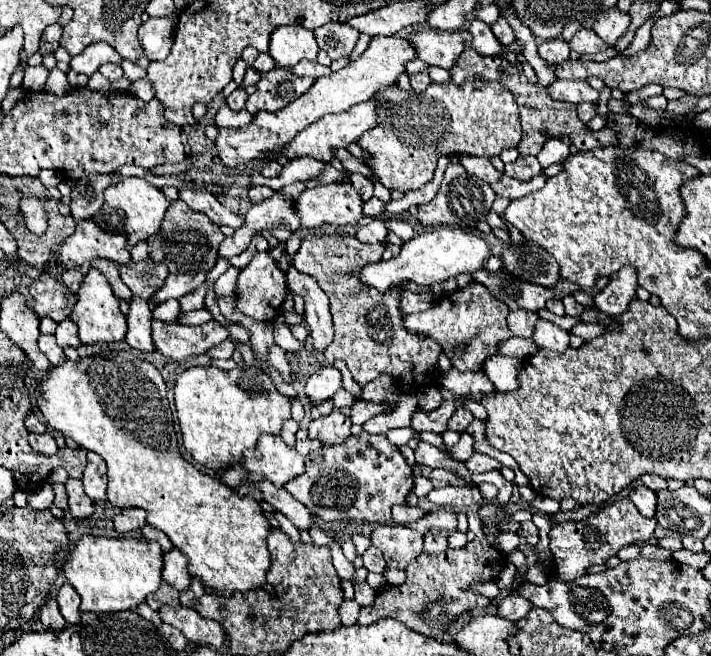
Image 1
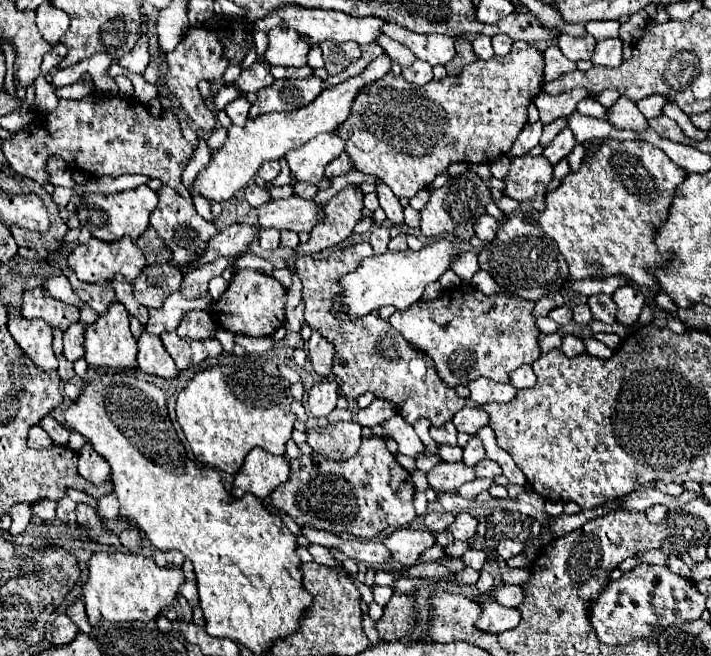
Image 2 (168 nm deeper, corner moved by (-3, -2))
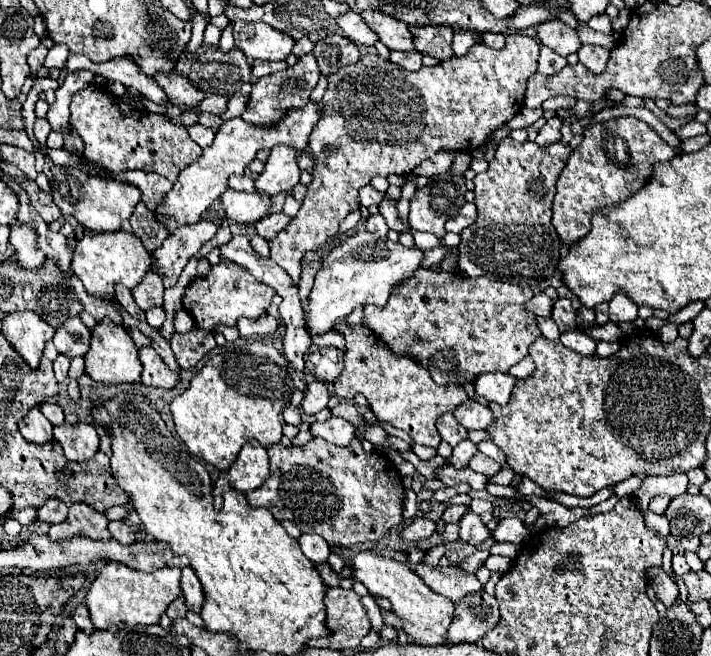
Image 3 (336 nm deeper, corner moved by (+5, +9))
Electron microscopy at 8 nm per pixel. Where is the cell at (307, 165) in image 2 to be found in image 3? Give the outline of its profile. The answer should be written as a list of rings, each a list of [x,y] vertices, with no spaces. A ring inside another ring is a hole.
[[[278,144],[270,150],[270,156],[266,160],[266,168],[256,180],[258,192],[266,192],[270,196],[276,196],[282,190],[292,190],[300,180],[300,168],[298,168],[298,150],[288,148],[286,144]]]

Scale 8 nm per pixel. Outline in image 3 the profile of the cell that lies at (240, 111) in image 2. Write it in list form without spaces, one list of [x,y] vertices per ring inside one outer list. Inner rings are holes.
[[[210,94],[200,104],[200,110],[216,114],[216,116],[220,116],[222,112],[226,112],[226,108],[228,108],[228,96],[220,96],[220,94]]]

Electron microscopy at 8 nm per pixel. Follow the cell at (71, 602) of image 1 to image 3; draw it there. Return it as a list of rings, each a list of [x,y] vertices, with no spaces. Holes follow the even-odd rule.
[[[84,604],[76,606],[76,610],[74,610],[74,614],[72,614],[72,620],[74,620],[74,622],[76,622],[76,626],[78,626],[80,630],[84,630],[86,634],[94,632],[94,624],[90,622],[90,616],[88,616],[88,608],[86,608]]]

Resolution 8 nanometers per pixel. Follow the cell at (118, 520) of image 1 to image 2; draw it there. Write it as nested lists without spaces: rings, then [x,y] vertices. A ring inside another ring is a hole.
[[[130,527],[130,529],[124,529],[120,535],[120,543],[122,547],[126,547],[128,551],[138,551],[142,547],[142,533],[138,527]]]

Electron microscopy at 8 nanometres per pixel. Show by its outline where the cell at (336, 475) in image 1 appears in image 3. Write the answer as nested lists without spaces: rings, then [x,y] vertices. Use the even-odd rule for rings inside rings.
[[[312,438],[304,446],[268,446],[270,456],[270,478],[256,490],[248,492],[246,498],[254,508],[268,508],[276,520],[292,520],[302,532],[322,536],[330,546],[354,546],[360,542],[378,542],[392,528],[402,524],[402,500],[404,486],[396,466],[382,452],[366,452],[360,438],[340,448],[324,438]]]

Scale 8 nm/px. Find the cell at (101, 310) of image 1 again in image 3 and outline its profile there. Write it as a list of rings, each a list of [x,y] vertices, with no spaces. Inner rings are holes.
[[[102,318],[96,322],[96,326],[90,330],[90,350],[86,360],[86,372],[96,380],[96,382],[108,382],[108,384],[118,384],[118,382],[138,382],[142,364],[138,360],[138,350],[126,332],[124,326],[112,322],[110,318]]]

